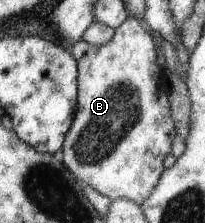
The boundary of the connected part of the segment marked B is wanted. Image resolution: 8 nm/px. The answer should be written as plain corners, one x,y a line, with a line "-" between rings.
128,18
115,29
112,39
103,46
95,46
84,40
70,49
77,61
76,111
66,143
63,144
63,164
86,186
90,186
111,200
126,198
141,205
148,199
163,175
164,158
172,149
177,133
168,103
168,81
156,63
156,45
152,35
138,23

